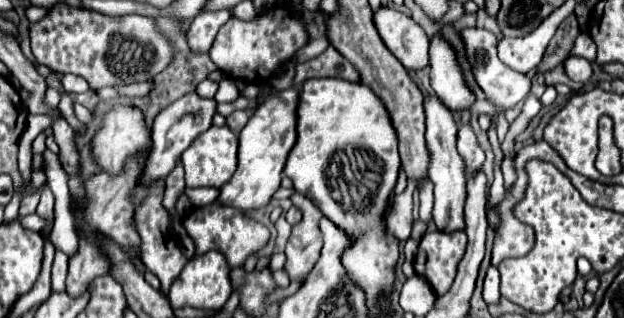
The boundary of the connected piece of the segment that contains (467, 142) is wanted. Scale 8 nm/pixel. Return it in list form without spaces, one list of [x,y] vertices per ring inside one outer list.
[[[469,124],[459,128],[457,150],[459,150],[461,158],[465,160],[467,176],[475,174],[475,170],[481,170],[481,166],[483,166],[483,162],[485,162],[485,154],[483,154],[483,150],[477,146],[477,140],[475,140],[475,134],[473,134],[473,128],[471,128]]]

